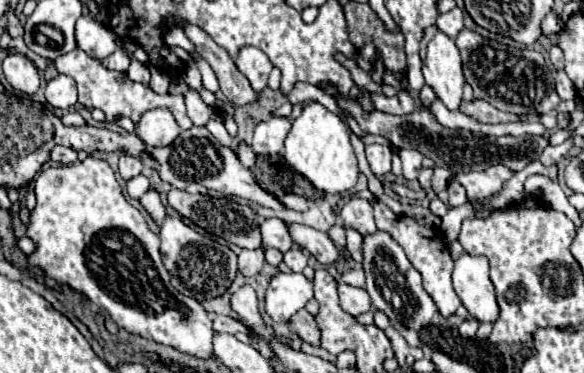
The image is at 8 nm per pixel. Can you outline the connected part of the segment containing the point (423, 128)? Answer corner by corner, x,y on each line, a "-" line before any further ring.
334,93
334,99
338,103
338,107
348,113
364,133
370,133
370,135
384,135
388,137
398,149
416,149
420,151
424,157
430,157
438,167
446,167
448,171
452,173
466,173
466,171
484,171
486,167
494,165
494,163
506,163
512,171
520,171
522,167
526,167
528,163
536,161
538,155
544,151
544,147
548,147
548,139
544,139
542,135
520,135
520,137
486,137
482,133
472,133
472,131
454,131
454,129
446,129
442,127
434,115
430,111
414,111
414,113
408,113
408,115
390,115
390,113
382,113
382,111
364,111
362,105
356,101
352,103
350,99
342,97
340,93

